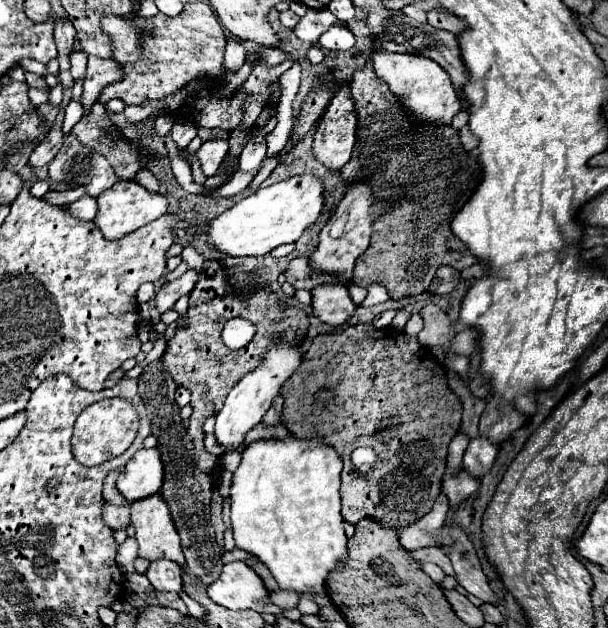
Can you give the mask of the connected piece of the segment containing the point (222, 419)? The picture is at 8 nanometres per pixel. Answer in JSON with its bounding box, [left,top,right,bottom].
[215,343,301,471]

